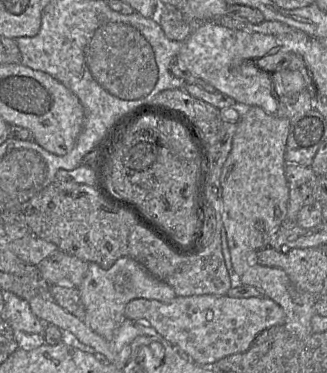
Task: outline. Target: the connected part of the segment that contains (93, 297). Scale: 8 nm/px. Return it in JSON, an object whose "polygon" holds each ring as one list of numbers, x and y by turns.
{"polygon":[[128,255,119,258,109,269,103,269,96,263,89,263,78,292,85,308,85,324,107,341,113,339,124,322,124,310,130,301,144,298,168,302,176,297,172,287,152,276]]}

